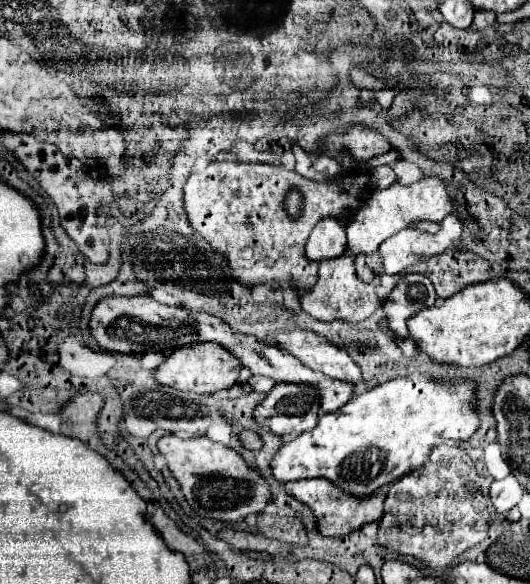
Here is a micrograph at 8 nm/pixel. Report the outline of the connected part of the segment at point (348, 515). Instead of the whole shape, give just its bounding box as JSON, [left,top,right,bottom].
[285,478,389,536]

